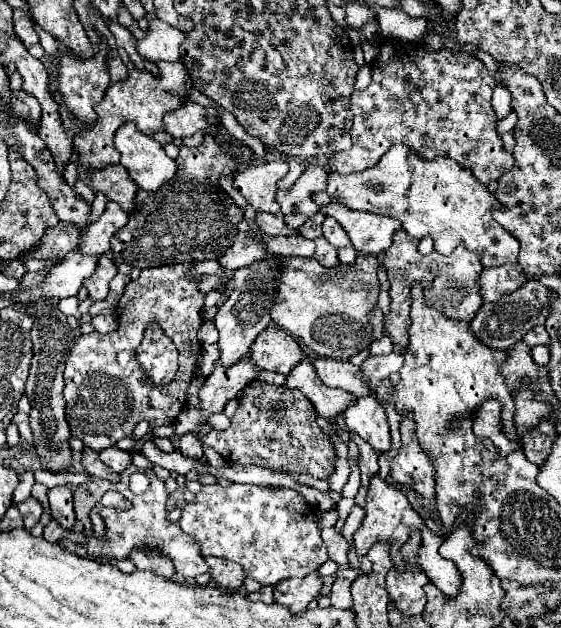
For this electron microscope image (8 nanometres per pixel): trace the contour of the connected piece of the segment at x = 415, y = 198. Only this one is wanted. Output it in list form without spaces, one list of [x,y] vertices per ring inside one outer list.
[[[393,144],[391,150],[383,154],[383,158],[369,170],[347,176],[329,172],[327,188],[317,192],[313,200],[317,206],[337,202],[351,210],[393,216],[401,220],[403,230],[409,236],[431,236],[439,254],[451,254],[463,242],[467,250],[481,254],[483,268],[495,268],[507,262],[517,264],[521,246],[519,240],[493,218],[493,212],[501,210],[503,206],[485,184],[481,184],[475,176],[471,176],[471,172],[459,168],[455,160],[449,158],[423,160],[417,158],[407,146]]]

